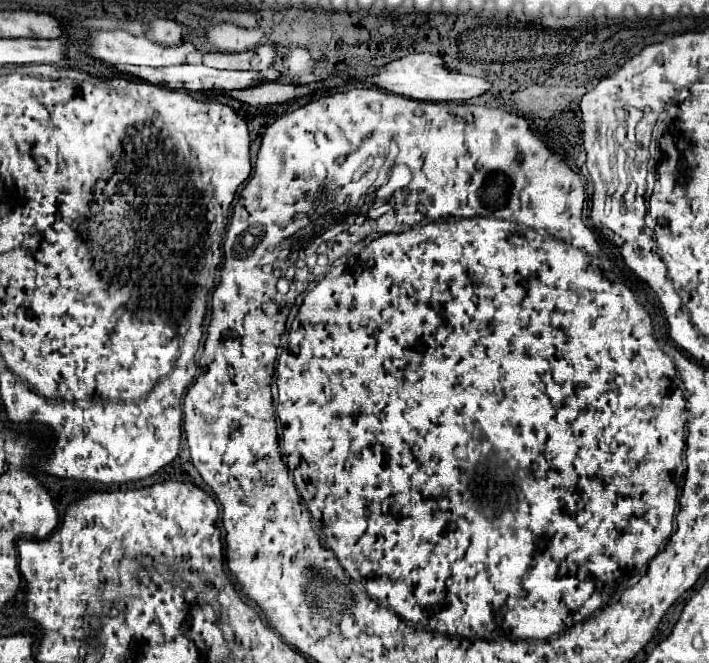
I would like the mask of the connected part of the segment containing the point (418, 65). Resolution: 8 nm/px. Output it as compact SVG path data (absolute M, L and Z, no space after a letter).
M412 53L402 59L394 59L382 67L382 71L362 77L362 83L370 83L374 87L380 87L384 91L404 95L410 99L420 99L420 101L466 101L472 97L482 95L484 91L490 89L490 83L472 77L472 75L462 75L458 71L448 71L444 69L444 63L440 57L428 55L428 53Z

